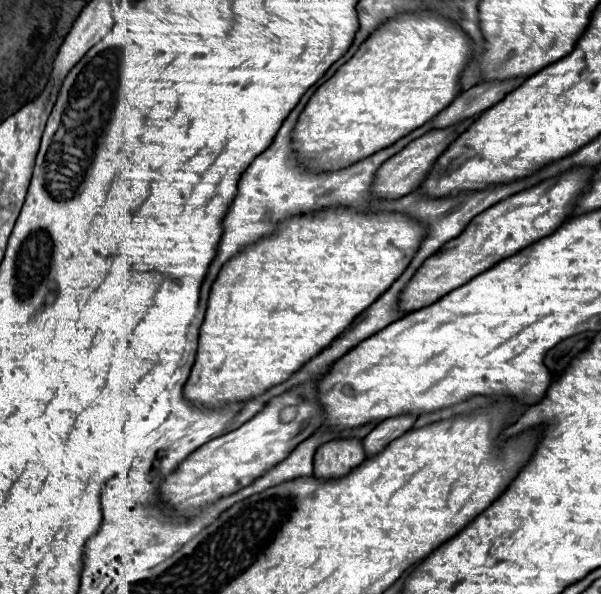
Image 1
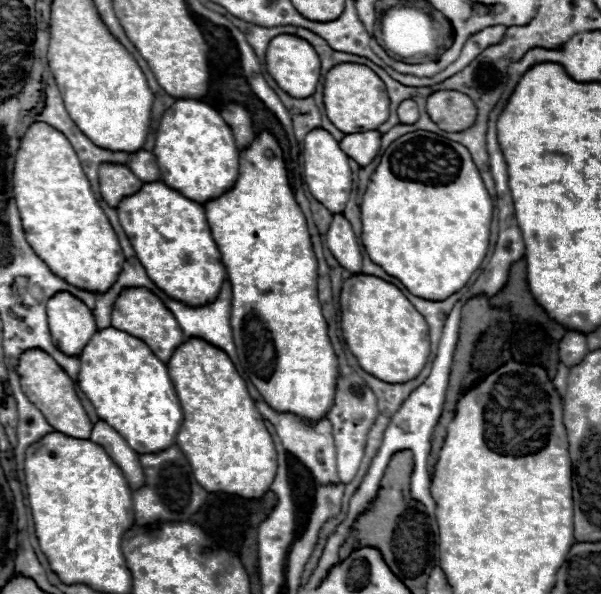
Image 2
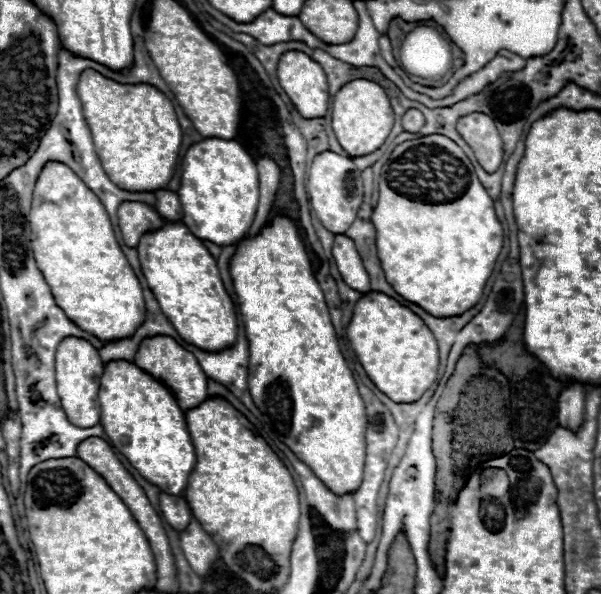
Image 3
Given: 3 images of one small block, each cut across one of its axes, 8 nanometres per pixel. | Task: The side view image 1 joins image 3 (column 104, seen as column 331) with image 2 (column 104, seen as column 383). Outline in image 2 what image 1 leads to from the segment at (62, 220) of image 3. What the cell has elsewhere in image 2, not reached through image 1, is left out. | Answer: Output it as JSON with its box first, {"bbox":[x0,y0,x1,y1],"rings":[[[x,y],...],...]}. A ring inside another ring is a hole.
{"bbox":[14,122,124,292],"rings":[[[34,122],[20,142],[14,164],[14,198],[26,240],[50,270],[80,290],[108,292],[124,266],[122,248],[94,198],[72,144],[44,122]]]}

